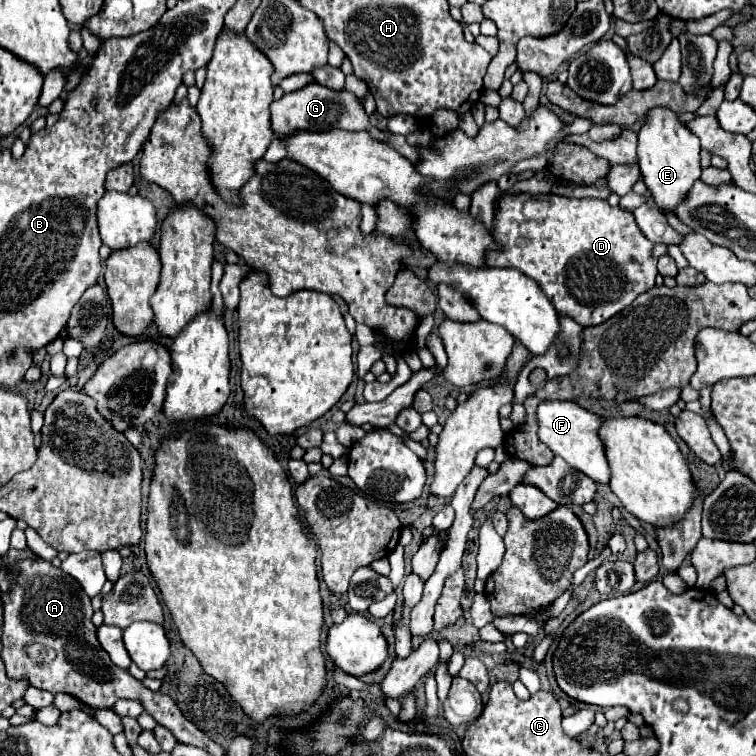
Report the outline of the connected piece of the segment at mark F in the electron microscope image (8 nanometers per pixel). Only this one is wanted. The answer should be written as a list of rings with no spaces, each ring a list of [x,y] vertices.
[[[541,402],[537,408],[539,418],[539,440],[545,442],[553,454],[561,456],[565,462],[569,462],[575,470],[587,474],[597,484],[609,484],[611,470],[605,456],[605,446],[599,438],[599,428],[603,424],[601,416],[581,408],[575,402]]]

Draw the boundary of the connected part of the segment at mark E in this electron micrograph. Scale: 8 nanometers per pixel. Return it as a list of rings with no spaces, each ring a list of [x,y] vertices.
[[[653,108],[645,118],[645,124],[639,132],[637,144],[637,166],[641,178],[661,212],[675,214],[675,208],[685,202],[687,192],[699,180],[701,166],[699,166],[699,138],[685,128],[683,122],[677,120],[677,114],[667,108]]]

